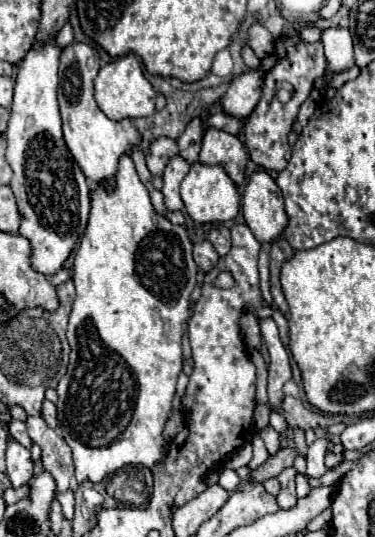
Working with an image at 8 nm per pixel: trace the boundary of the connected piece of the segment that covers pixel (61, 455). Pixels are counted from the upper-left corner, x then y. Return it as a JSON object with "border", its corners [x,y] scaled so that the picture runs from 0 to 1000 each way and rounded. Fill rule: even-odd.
{"border":[[[72,775],[72,797],[88,827],[109,831],[115,873],[141,883],[157,909],[184,909],[184,894],[195,886],[195,857],[173,819],[152,812],[109,775]]]}

